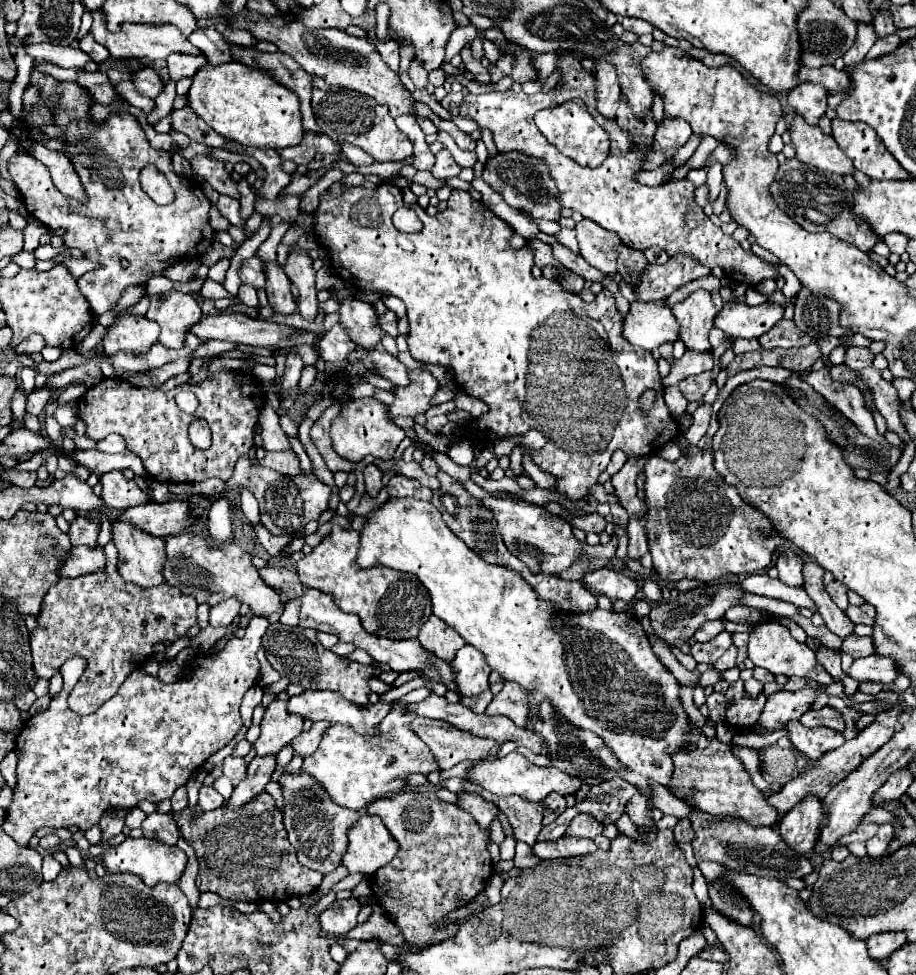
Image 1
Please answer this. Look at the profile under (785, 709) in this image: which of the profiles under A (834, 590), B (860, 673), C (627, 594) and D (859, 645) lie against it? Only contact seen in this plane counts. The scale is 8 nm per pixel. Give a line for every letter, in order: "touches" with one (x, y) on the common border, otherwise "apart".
A: apart
B: apart
C: apart
D: apart

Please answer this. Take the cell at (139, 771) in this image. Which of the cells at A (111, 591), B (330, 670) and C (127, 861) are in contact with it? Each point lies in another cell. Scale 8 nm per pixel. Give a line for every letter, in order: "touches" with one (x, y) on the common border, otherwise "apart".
A: touches (81, 676)
B: touches (264, 634)
C: apart

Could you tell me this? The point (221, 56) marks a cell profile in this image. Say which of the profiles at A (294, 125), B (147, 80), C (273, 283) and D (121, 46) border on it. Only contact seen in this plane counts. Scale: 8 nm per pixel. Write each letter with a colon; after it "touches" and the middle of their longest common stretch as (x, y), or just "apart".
A: touches (218, 64)
B: apart
C: apart
D: touches (193, 44)

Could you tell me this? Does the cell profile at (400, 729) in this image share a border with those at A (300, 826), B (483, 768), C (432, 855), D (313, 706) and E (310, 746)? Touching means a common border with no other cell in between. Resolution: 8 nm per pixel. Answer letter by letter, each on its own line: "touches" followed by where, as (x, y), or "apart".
A: touches (328, 792)
B: apart
C: touches (383, 797)
D: touches (365, 734)
E: touches (320, 741)

